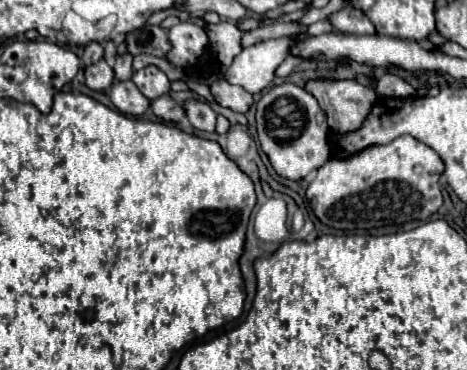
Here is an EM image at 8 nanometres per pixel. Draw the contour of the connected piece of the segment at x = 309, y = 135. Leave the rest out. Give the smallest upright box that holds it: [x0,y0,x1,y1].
[256,84,330,180]

